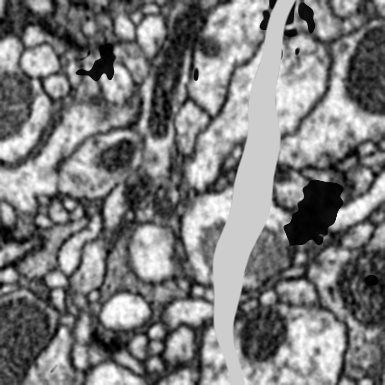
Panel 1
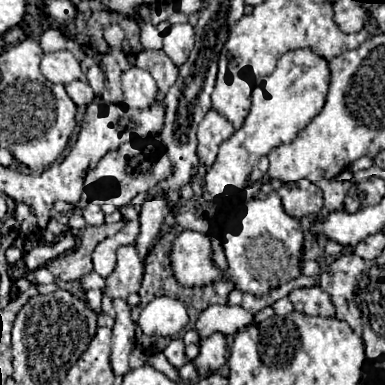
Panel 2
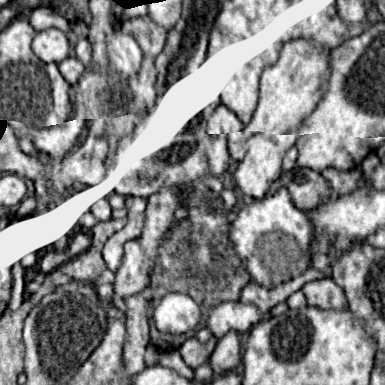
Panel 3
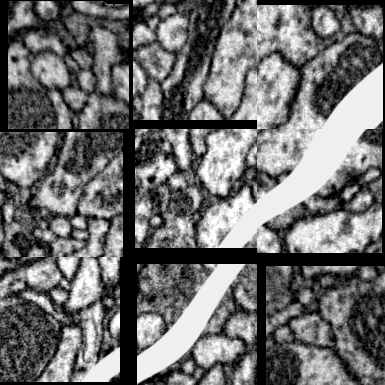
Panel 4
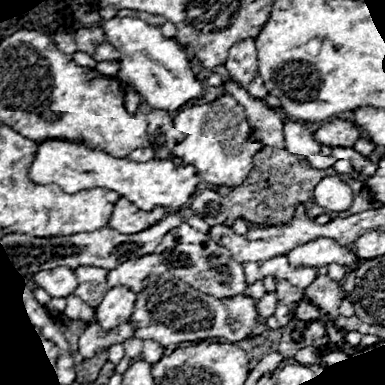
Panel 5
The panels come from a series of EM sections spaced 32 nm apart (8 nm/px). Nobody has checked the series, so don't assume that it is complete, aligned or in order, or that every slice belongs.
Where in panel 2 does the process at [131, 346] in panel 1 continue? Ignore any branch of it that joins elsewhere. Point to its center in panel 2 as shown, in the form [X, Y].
[175, 354]

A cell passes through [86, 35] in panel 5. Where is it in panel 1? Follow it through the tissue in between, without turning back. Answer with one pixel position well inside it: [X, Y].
[377, 161]

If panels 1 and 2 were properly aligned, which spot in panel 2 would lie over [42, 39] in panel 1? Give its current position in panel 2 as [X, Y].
[62, 44]

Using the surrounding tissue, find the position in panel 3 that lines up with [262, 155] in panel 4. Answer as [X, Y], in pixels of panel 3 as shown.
[307, 151]

